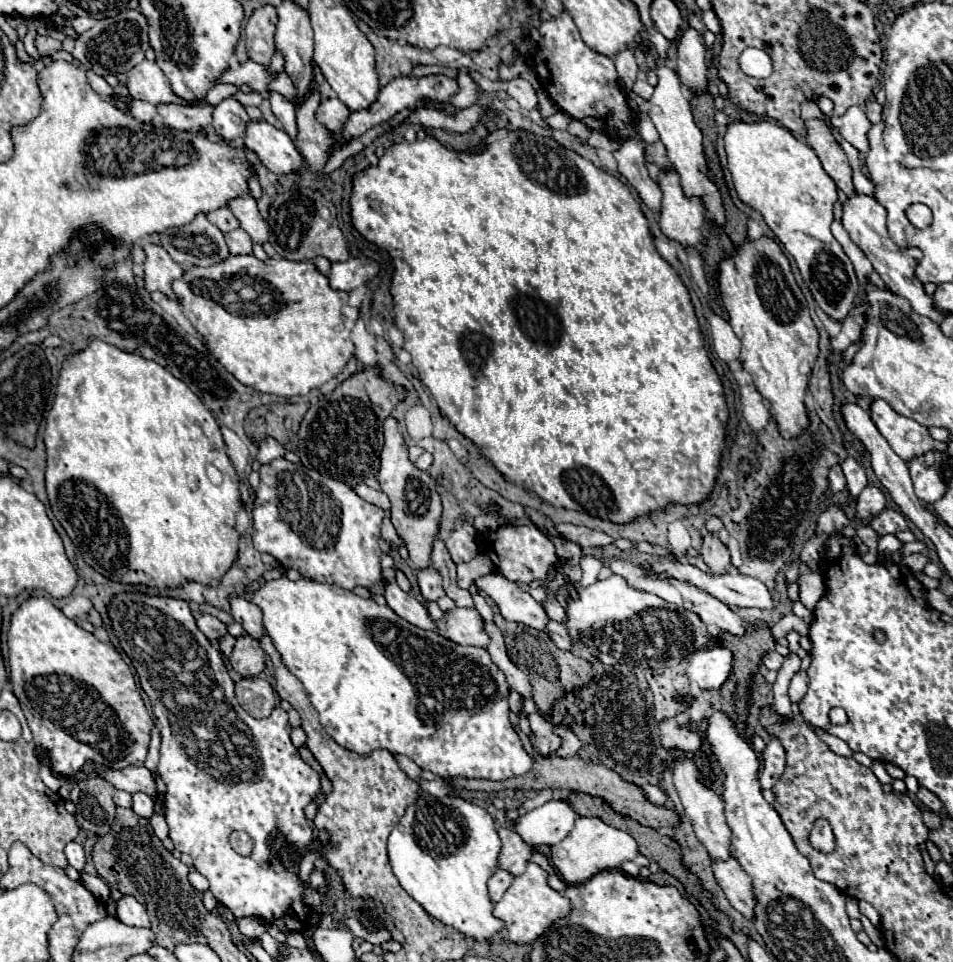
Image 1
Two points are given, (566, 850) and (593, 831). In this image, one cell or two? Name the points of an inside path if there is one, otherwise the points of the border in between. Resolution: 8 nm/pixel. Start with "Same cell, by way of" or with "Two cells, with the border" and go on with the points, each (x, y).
Same cell, by way of (581, 848)

